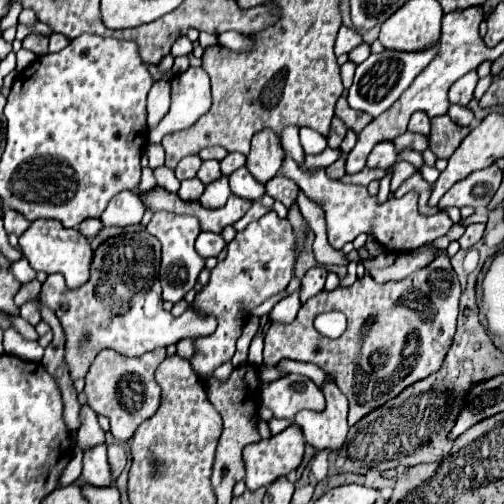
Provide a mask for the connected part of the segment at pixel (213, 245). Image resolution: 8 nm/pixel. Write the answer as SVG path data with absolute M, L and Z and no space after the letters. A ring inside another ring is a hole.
M200 232L200 236L196 238L196 252L198 252L202 258L218 256L222 248L224 248L224 238L222 238L220 234Z

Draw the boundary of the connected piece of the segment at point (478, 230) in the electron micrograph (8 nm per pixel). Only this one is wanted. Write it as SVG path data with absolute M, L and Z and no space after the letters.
M470 224L466 226L466 232L460 236L458 242L462 248L470 248L482 238L482 234L484 234L484 224Z

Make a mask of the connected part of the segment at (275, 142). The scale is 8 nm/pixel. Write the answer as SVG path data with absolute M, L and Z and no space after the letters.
M260 130L252 138L252 150L246 160L246 168L258 182L268 182L272 176L278 174L284 160L284 150L280 140L270 130Z

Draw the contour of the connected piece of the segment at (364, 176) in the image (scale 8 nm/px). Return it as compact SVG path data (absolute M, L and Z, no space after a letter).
M364 168L362 172L354 174L354 176L344 176L340 182L344 184L360 184L360 186L368 186L374 178L382 178L386 174L386 170L376 170L376 168Z

